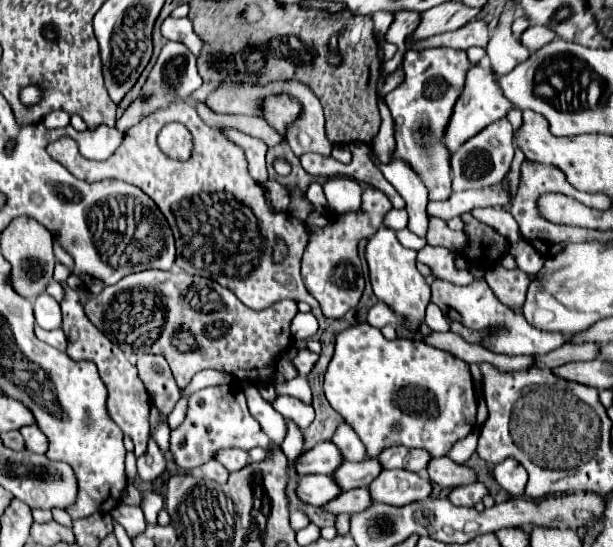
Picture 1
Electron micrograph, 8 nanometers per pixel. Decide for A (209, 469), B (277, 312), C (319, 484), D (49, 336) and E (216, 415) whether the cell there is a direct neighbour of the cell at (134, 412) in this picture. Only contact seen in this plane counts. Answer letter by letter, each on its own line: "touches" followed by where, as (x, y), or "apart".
A: apart
B: touches (102, 333)
C: apart
D: touches (64, 338)
E: apart

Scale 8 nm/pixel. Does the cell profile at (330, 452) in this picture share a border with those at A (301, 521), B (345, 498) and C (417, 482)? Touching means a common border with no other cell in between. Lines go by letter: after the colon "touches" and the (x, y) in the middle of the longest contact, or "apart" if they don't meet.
A: apart
B: apart
C: apart

